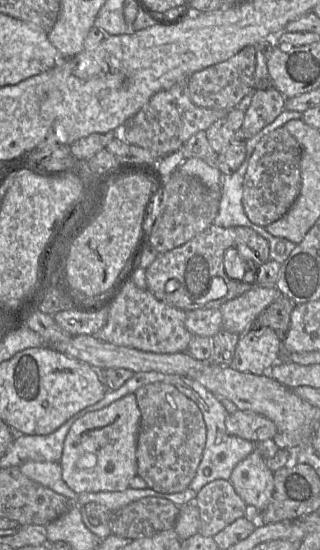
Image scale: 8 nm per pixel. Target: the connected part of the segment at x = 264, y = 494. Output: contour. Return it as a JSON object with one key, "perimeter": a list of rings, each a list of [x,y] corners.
{"perimeter":[[[256,449],[235,466],[229,479],[251,514],[264,510],[272,498],[274,472],[265,461],[260,450]]]}

